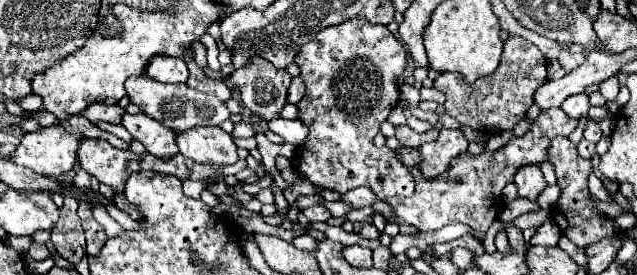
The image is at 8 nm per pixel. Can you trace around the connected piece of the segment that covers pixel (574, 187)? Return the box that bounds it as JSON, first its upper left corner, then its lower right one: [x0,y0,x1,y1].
[547,136,619,248]

